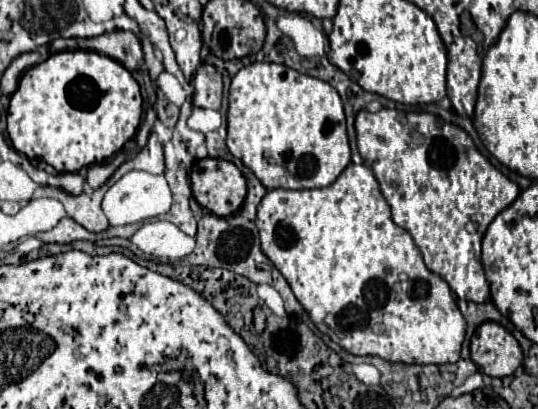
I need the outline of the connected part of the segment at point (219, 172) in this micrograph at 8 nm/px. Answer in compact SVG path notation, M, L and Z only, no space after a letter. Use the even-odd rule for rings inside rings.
M200 159L190 173L194 199L218 217L238 211L246 197L246 179L240 169L224 159Z

